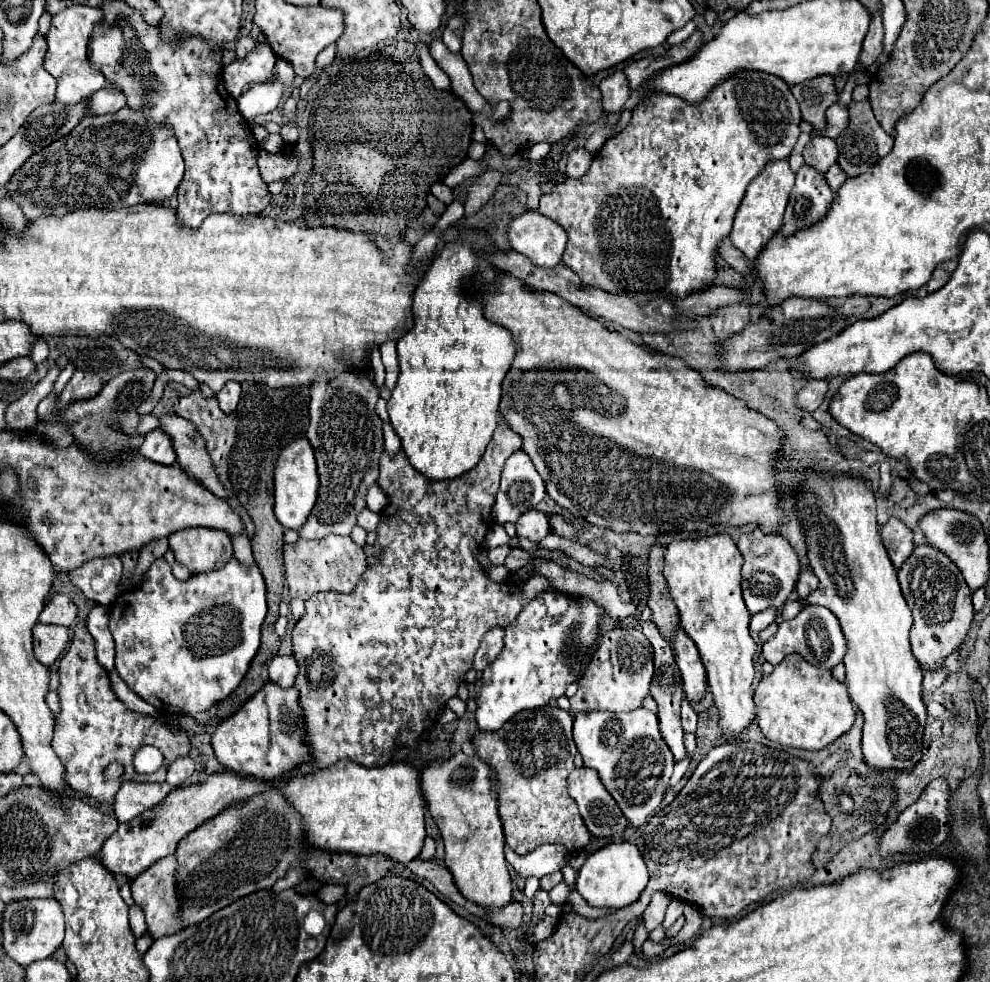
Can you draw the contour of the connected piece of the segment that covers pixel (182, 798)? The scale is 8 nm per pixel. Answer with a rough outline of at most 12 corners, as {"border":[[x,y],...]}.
{"border":[[230,771],[178,787],[96,853],[134,879],[218,811],[276,785]]}

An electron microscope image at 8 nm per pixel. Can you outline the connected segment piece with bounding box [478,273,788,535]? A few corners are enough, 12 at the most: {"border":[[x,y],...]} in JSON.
{"border":[[498,273],[500,413],[618,533],[776,535],[786,433]]}

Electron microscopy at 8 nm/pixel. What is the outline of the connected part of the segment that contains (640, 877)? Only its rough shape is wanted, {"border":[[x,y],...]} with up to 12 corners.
{"border":[[610,843],[578,871],[592,907],[622,909],[648,883],[634,843]]}

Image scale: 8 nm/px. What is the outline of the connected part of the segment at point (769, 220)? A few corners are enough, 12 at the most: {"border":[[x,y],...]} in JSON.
{"border":[[786,159],[748,187],[730,241],[750,261],[780,229],[794,187]]}

